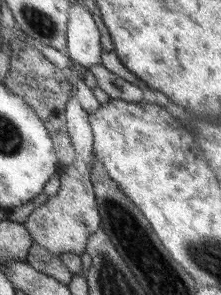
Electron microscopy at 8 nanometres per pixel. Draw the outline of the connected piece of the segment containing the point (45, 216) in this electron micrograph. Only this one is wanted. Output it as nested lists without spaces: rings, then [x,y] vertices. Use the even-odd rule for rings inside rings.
[[[58,165],[55,175],[59,180],[56,194],[47,198],[40,208],[35,208],[33,213],[24,220],[22,226],[28,231],[32,241],[49,250],[55,257],[59,258],[60,253],[76,253],[80,255],[85,249],[88,234],[98,230],[100,226],[100,216],[98,209],[95,207],[92,185],[88,175],[76,171],[72,165]]]

